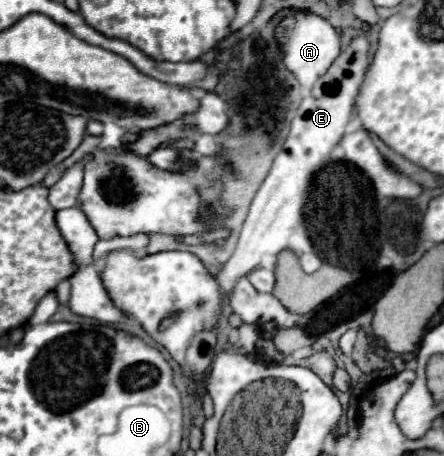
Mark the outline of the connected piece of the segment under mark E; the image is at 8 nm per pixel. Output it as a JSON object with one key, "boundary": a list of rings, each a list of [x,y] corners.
{"boundary":[[[362,32],[350,40],[350,44],[340,52],[336,62],[326,70],[326,74],[314,84],[310,94],[298,106],[282,152],[276,156],[272,170],[266,176],[260,190],[252,196],[248,214],[238,234],[236,252],[224,264],[222,272],[216,276],[222,294],[230,292],[232,286],[238,282],[238,278],[250,274],[266,258],[274,258],[282,250],[286,250],[290,236],[298,230],[302,222],[302,208],[306,202],[308,178],[314,172],[314,168],[322,162],[322,154],[330,154],[332,148],[340,142],[346,130],[346,124],[352,118],[354,104],[360,92],[360,86],[364,82],[368,64],[370,64],[370,40]]]}

